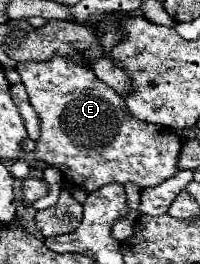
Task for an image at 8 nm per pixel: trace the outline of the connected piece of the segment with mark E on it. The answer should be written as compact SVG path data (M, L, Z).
M54 56L44 64L18 64L16 70L40 118L40 138L36 140L34 158L56 166L68 186L94 192L112 182L122 186L134 182L138 188L150 188L180 172L178 158L184 138L170 128L134 120L124 98L98 80L90 68Z

